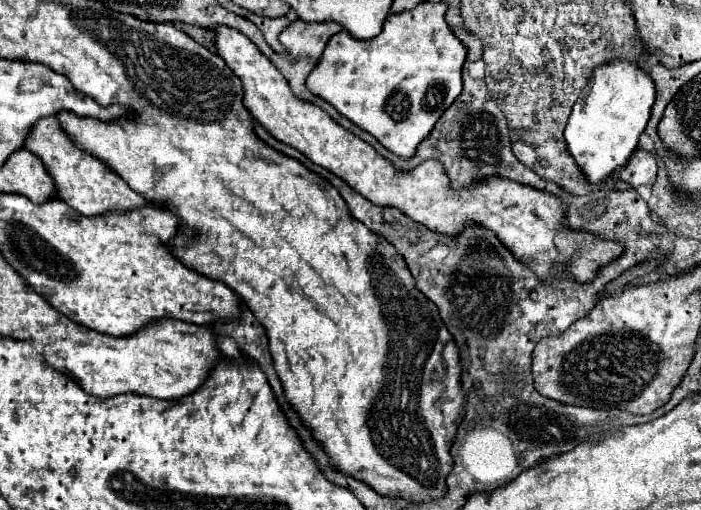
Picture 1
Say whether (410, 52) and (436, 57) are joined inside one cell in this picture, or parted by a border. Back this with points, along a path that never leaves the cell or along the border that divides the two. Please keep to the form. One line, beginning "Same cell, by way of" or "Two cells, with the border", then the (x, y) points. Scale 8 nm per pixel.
Same cell, by way of (423, 57)

